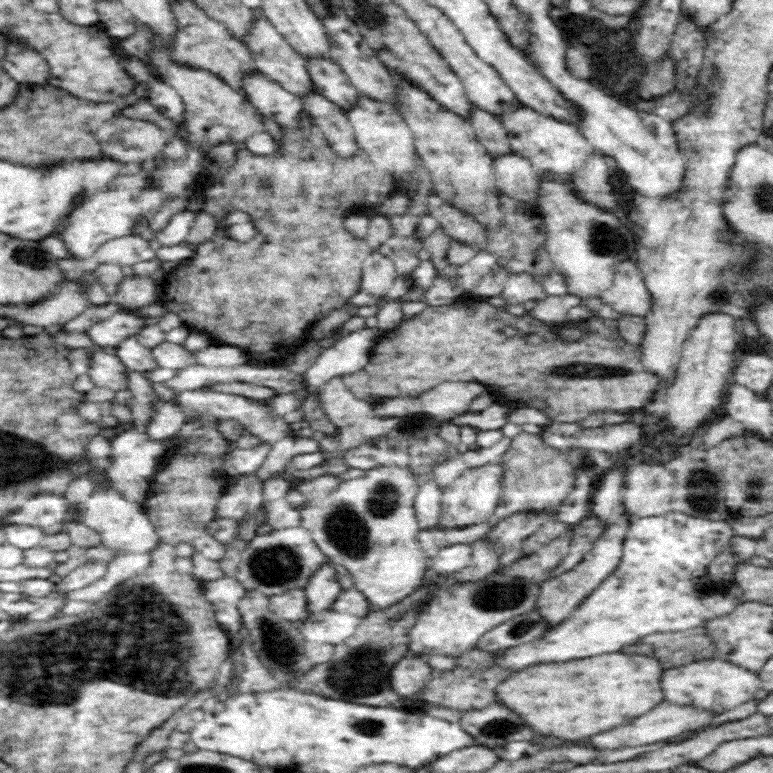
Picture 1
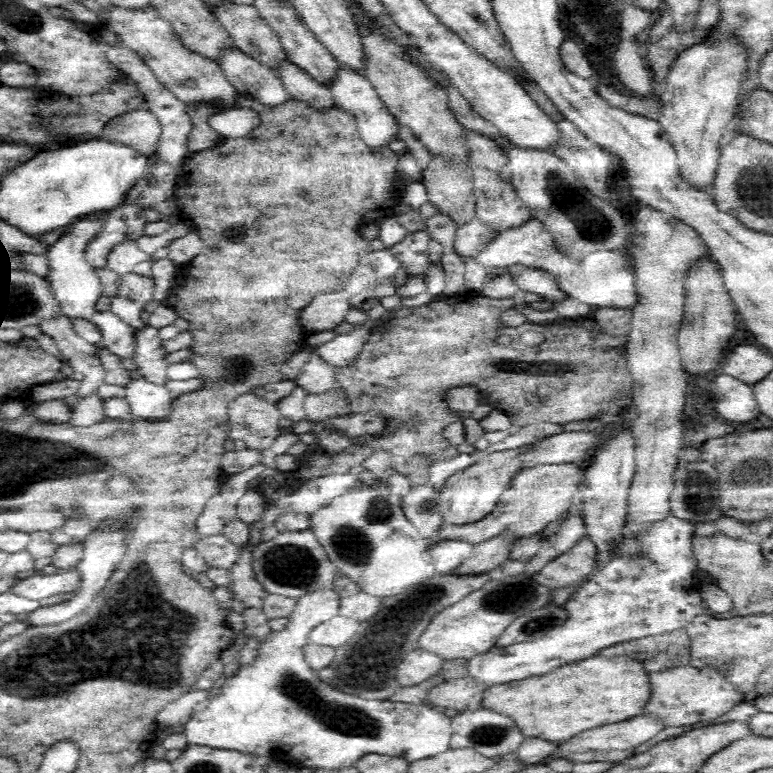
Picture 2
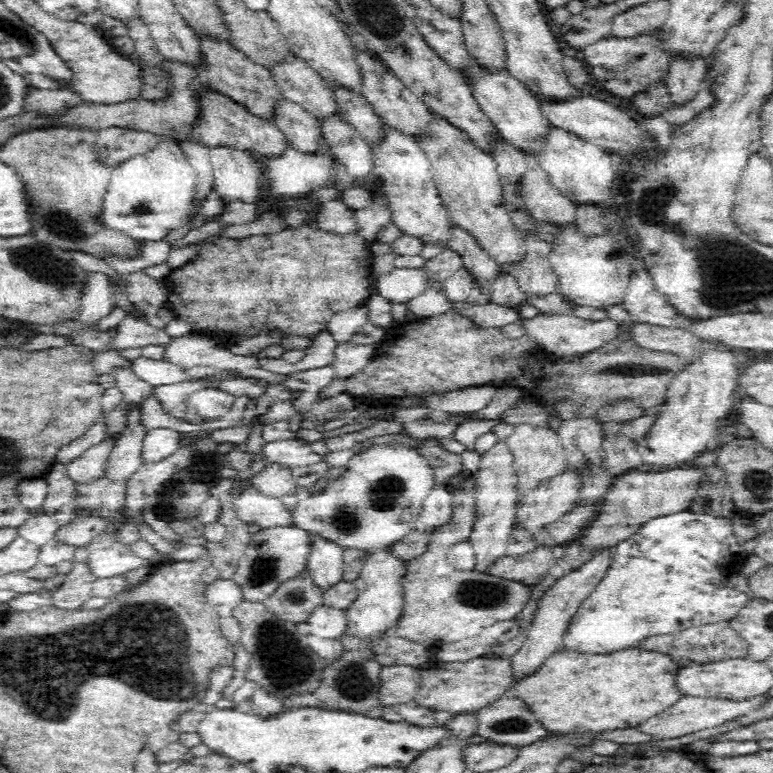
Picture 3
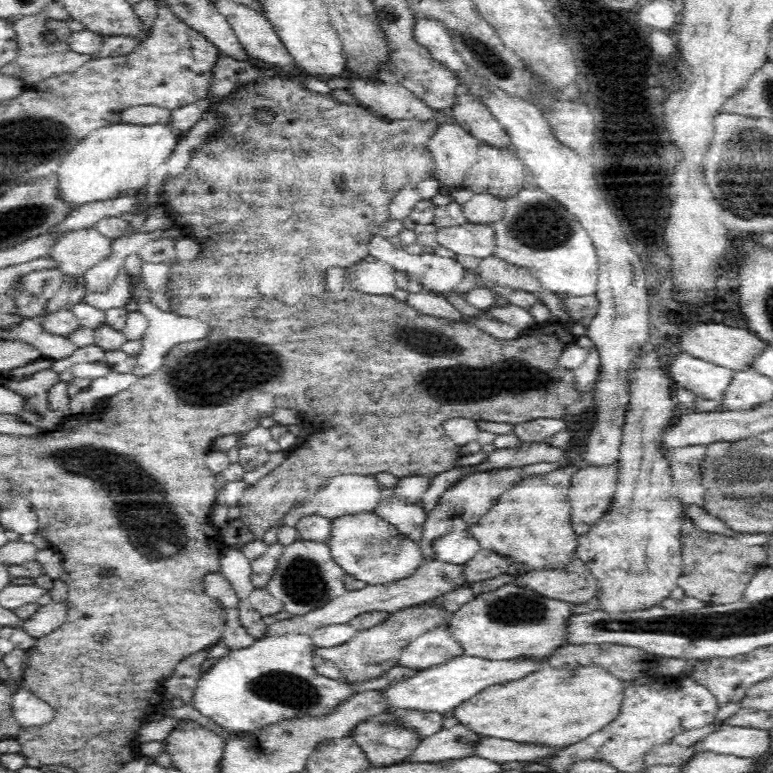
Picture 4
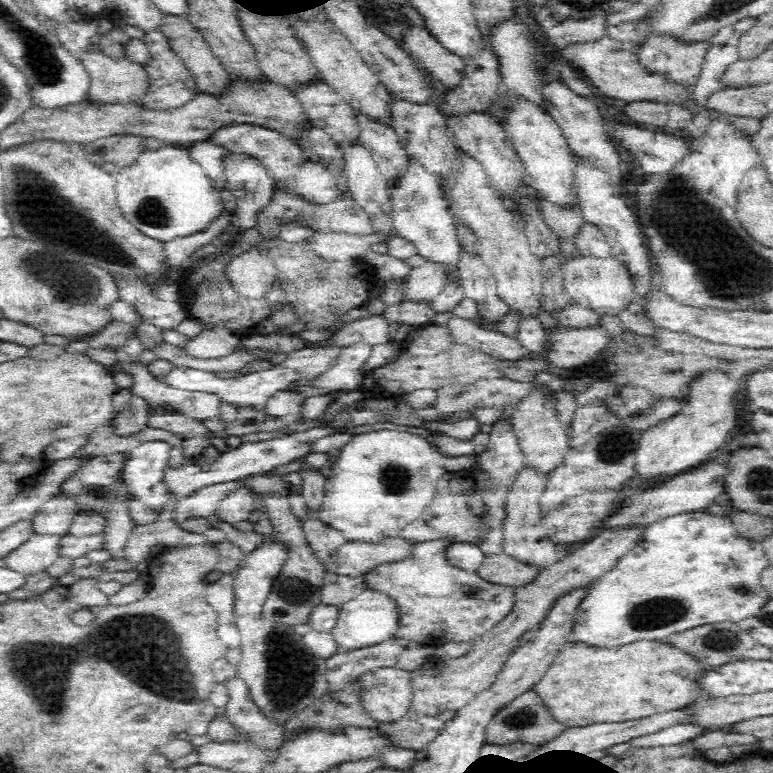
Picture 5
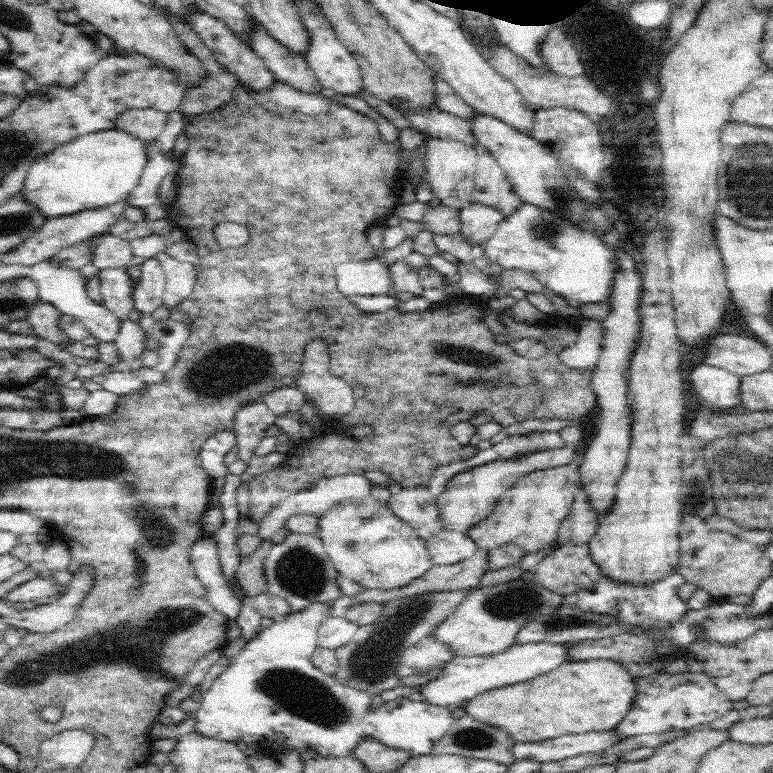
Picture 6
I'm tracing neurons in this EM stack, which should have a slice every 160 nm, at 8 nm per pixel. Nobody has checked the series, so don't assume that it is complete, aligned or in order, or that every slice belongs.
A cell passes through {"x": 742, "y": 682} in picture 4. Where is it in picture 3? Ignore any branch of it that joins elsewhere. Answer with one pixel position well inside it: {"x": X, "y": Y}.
{"x": 767, "y": 625}

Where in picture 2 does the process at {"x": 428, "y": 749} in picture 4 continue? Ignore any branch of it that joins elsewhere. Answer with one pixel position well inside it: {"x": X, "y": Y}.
{"x": 491, "y": 733}

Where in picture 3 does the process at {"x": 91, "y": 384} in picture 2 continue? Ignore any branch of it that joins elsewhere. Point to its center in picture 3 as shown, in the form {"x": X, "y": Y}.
{"x": 136, "y": 392}

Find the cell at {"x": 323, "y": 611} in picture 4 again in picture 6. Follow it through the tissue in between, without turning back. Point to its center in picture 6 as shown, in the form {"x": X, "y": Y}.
{"x": 468, "y": 573}

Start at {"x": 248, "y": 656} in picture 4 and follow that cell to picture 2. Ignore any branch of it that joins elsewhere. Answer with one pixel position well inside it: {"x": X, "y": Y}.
{"x": 279, "y": 707}

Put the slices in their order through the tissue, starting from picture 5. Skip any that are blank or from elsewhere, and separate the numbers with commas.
5, 3, 1, 2, 6, 4

